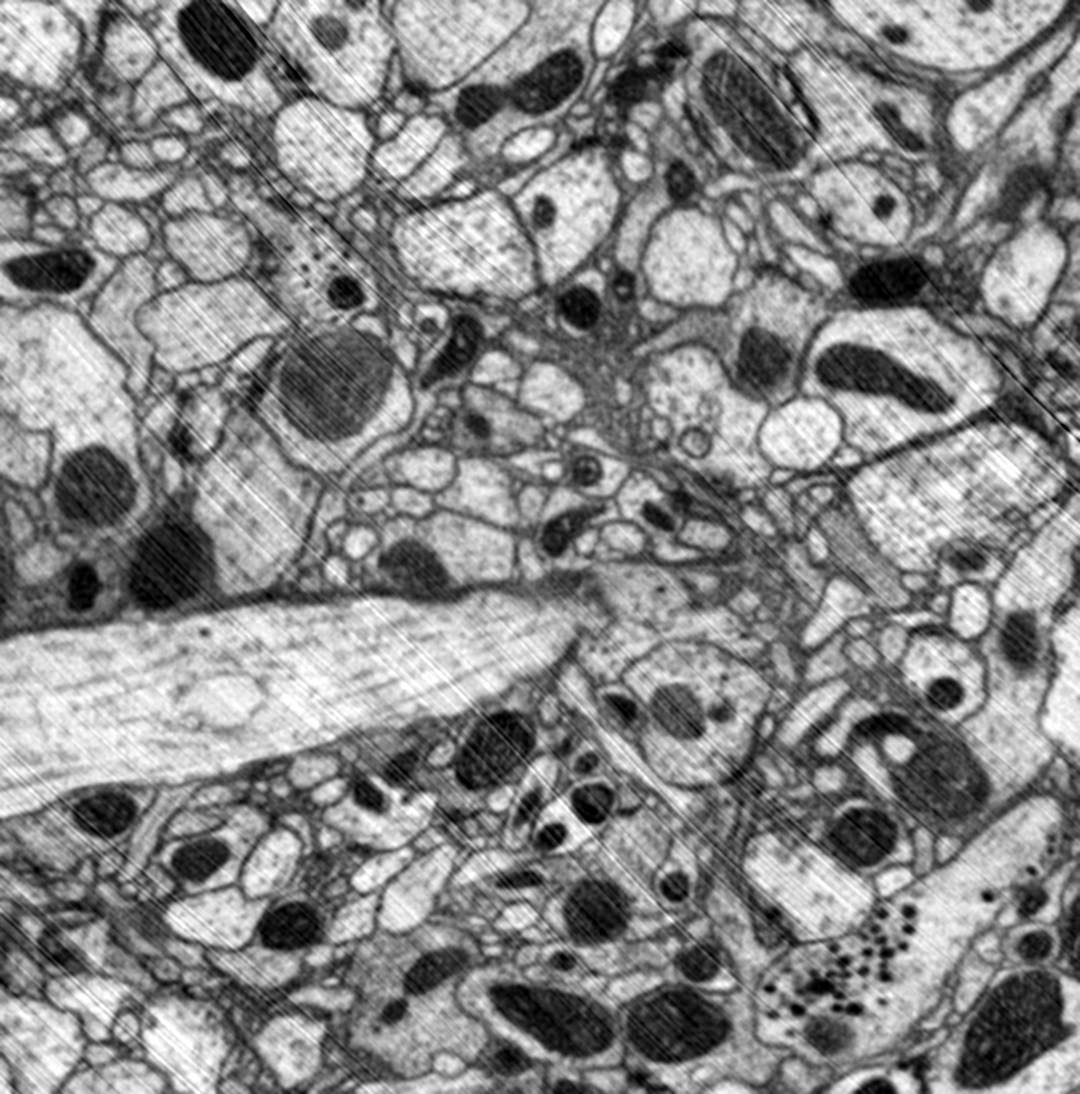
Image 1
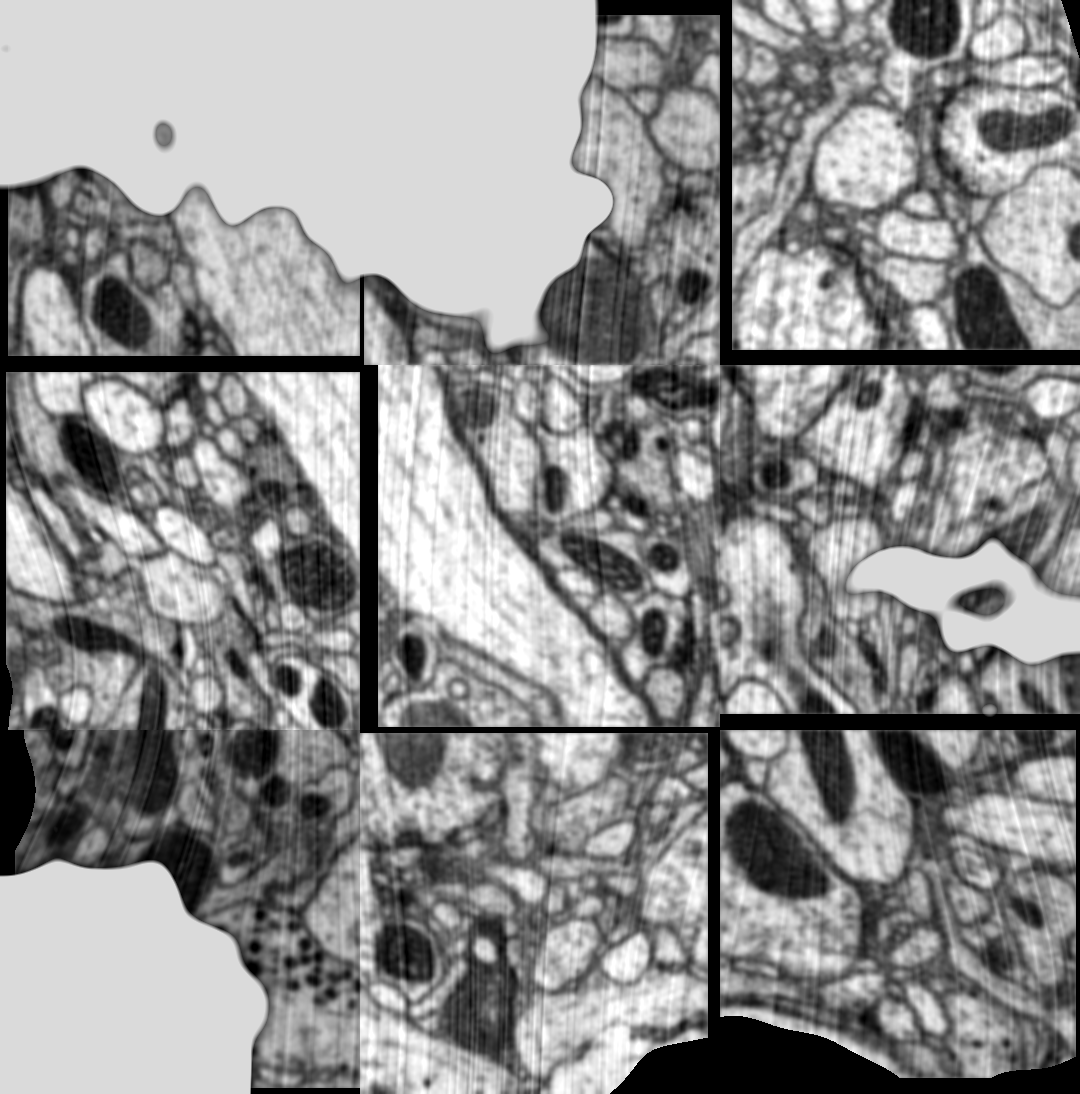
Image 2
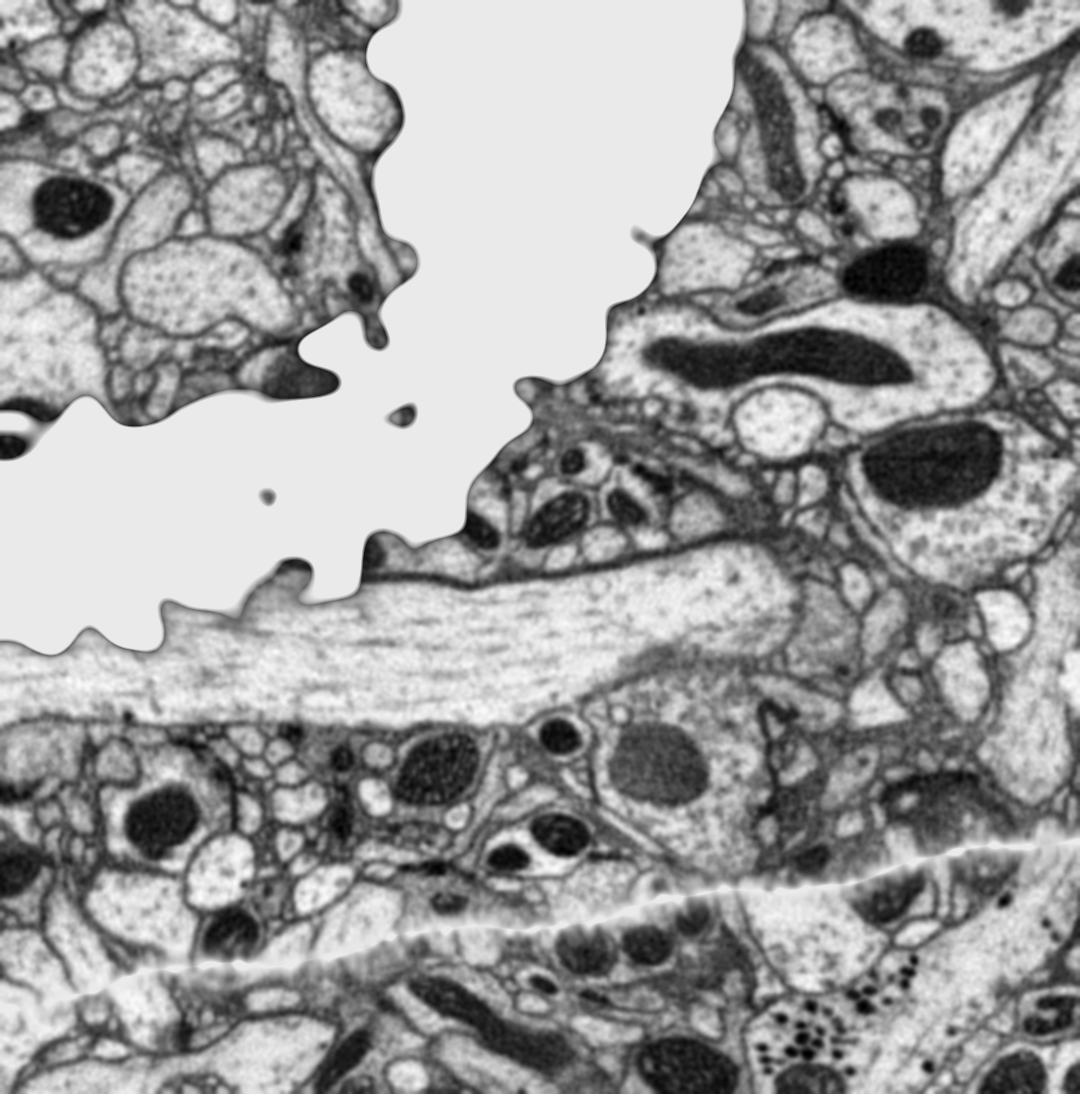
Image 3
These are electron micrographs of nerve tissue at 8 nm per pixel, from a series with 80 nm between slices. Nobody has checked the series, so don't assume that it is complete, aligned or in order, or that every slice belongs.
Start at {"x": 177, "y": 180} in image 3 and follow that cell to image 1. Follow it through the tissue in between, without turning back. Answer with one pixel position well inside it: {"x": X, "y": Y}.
{"x": 115, "y": 308}

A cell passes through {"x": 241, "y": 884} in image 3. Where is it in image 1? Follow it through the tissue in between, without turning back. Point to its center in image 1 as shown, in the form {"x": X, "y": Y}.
{"x": 270, "y": 870}

